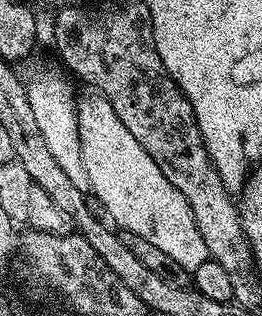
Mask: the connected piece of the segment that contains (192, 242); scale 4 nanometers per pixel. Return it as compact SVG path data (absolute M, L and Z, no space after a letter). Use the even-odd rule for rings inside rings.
M85 93L76 100L78 135L81 142L83 166L87 171L90 181L90 192L101 202L101 207L122 227L122 232L143 237L143 241L151 241L162 253L167 253L175 265L179 265L184 271L193 272L208 261L209 250L207 241L203 241L203 233L199 233L199 225L195 225L195 217L191 213L191 205L187 205L187 197L163 177L163 169L147 157L147 149L131 137L127 125L115 117L115 109L111 109L111 101L96 93Z

